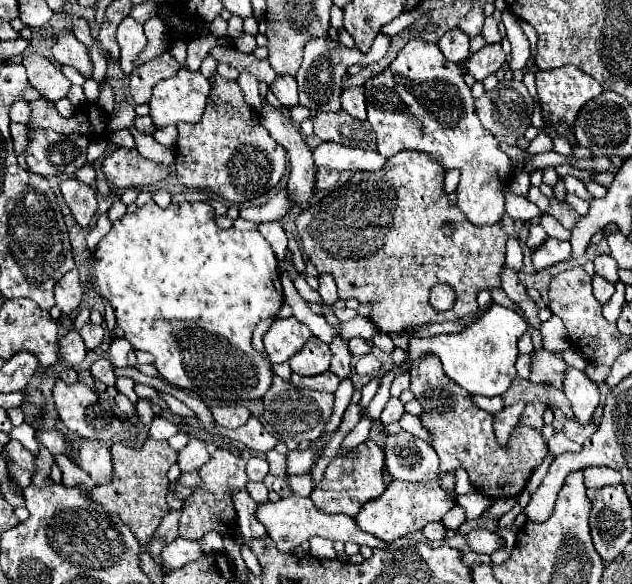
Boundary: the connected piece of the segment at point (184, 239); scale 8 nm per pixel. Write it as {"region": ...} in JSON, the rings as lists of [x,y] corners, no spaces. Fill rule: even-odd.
{"region":[[[201,201],[171,203],[167,209],[161,209],[155,203],[147,203],[147,205],[139,207],[137,211],[125,213],[121,219],[117,219],[113,223],[111,231],[97,243],[97,249],[91,255],[91,263],[89,263],[89,283],[97,295],[101,295],[103,299],[107,299],[111,303],[115,317],[117,317],[117,325],[125,331],[125,339],[133,345],[133,349],[151,353],[155,357],[155,367],[157,367],[159,375],[165,381],[169,381],[171,385],[193,391],[199,397],[203,397],[207,401],[217,401],[217,403],[243,403],[249,399],[261,399],[265,395],[265,391],[269,391],[269,383],[273,381],[271,363],[265,353],[257,353],[251,347],[251,333],[259,321],[275,317],[279,313],[279,309],[283,305],[283,287],[279,281],[277,257],[275,257],[271,245],[263,239],[263,235],[259,231],[239,231],[235,227],[231,227],[231,229],[217,227],[215,211],[209,203],[201,203]],[[235,355],[245,357],[245,363],[239,365]]]}

